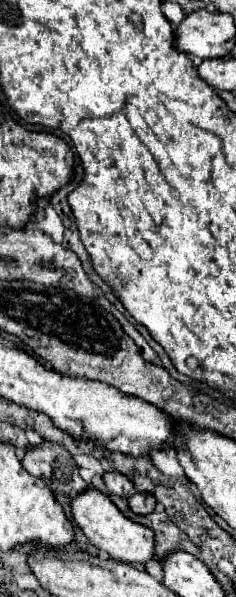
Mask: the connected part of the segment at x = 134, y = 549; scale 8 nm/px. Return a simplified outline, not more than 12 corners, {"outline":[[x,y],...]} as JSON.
{"outline":[[88,488],[74,522],[114,560],[146,566],[154,532]]}

